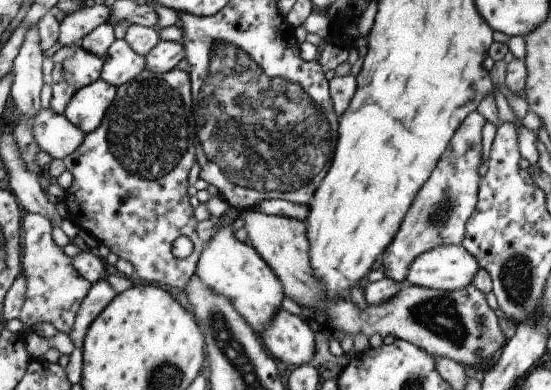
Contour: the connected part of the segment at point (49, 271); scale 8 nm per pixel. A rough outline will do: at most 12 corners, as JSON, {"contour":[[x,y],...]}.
{"contour":[[22,219],[26,293],[19,320],[70,334],[91,283],[54,243]]}

